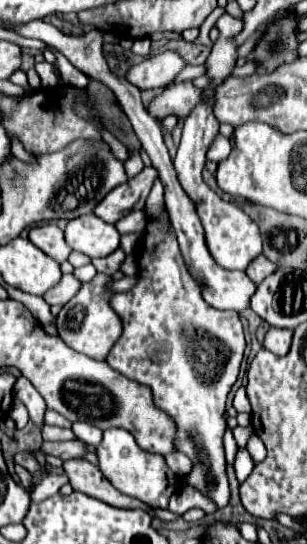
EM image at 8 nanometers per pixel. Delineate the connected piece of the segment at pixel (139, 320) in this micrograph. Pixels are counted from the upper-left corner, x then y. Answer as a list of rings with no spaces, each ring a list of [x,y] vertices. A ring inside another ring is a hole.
[[[169,217],[149,221],[145,229],[145,237],[137,247],[139,259],[139,283],[127,293],[115,293],[111,299],[111,307],[119,313],[123,321],[123,335],[113,345],[107,355],[107,363],[123,373],[125,377],[149,385],[153,389],[155,405],[167,411],[177,421],[177,447],[193,461],[193,471],[187,475],[187,485],[211,497],[219,509],[229,503],[229,483],[225,473],[225,455],[223,455],[223,433],[225,433],[225,401],[233,383],[239,375],[239,365],[245,351],[245,337],[239,315],[235,311],[221,311],[211,307],[203,295],[199,283],[187,271],[183,263],[183,255],[179,251],[175,233],[169,225]],[[209,337],[217,343],[217,373],[209,379],[207,375],[195,371],[195,351],[191,347],[191,339]]]

